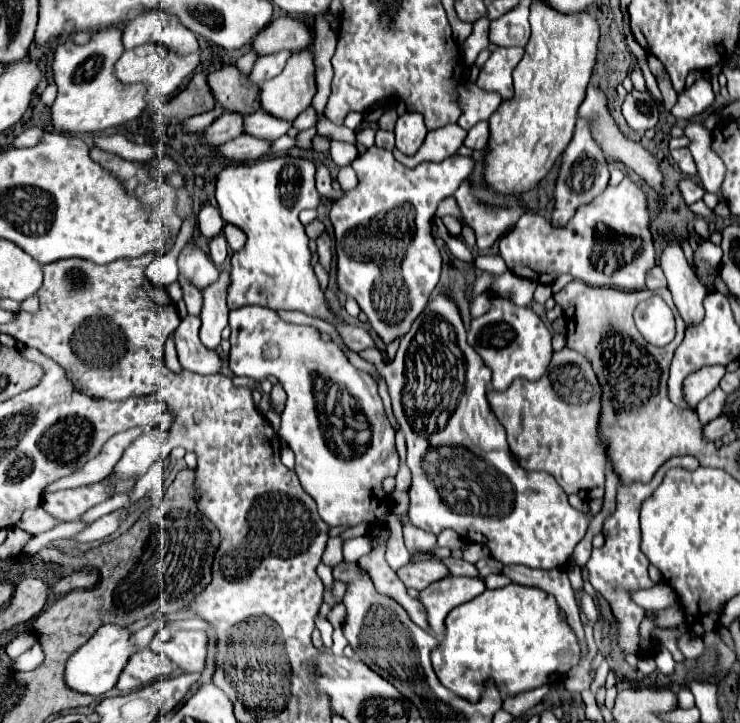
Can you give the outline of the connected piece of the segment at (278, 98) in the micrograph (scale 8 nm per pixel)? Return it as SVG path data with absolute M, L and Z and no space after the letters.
M301 50L301 52L295 52L287 60L287 66L279 76L261 84L261 106L263 106L263 110L271 112L273 116L279 116L285 120L295 120L295 116L301 114L311 104L315 92L317 92L315 56L311 50Z

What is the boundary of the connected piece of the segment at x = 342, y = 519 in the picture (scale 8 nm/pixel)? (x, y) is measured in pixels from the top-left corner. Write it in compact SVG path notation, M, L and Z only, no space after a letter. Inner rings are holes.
M243 306L229 312L229 328L231 328L231 354L229 368L235 376L249 376L257 382L263 382L267 376L275 376L285 392L287 404L281 416L279 436L295 454L295 472L301 480L303 490L317 502L319 516L329 526L349 524L355 526L359 522L367 522L369 526L381 526L381 540L389 538L385 526L385 516L391 508L387 494L381 488L381 480L387 476L395 476L399 468L399 456L395 450L395 432L385 416L383 402L377 394L375 380L357 370L345 354L337 348L335 342L321 340L321 334L313 326L299 326L281 320L281 316L263 306ZM321 388L321 418L319 418L319 398L317 392Z

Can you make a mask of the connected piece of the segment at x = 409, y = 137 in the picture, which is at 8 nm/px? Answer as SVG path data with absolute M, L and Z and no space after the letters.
M405 112L403 116L399 116L397 124L395 124L395 138L397 138L397 148L411 156L419 150L419 146L423 144L427 134L427 128L423 124L423 116L417 112Z

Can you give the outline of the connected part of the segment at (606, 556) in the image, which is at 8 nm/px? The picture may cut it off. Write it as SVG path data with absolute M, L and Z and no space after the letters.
M673 456L669 458L659 470L657 474L653 476L651 482L647 484L641 484L641 482L633 482L633 484L619 484L617 486L617 508L611 516L605 518L603 522L603 536L605 536L605 544L597 550L593 550L589 562L587 562L587 570L589 570L589 582L591 586L609 602L611 606L611 612L615 616L615 628L617 628L617 646L621 648L621 652L625 656L629 654L637 654L641 658L647 658L647 656L653 656L657 652L657 640L651 638L651 640L645 640L641 634L639 634L639 626L641 622L645 620L647 612L637 606L631 598L631 594L635 590L641 590L641 588L651 588L653 582L649 580L647 576L647 568L649 568L649 560L645 558L645 554L641 552L639 548L639 540L641 540L641 532L639 532L639 508L641 508L641 502L645 498L649 498L653 494L653 490L661 484L665 472L669 468L675 468L675 466L683 466L687 470L693 470L699 466L699 462L693 458L693 456Z

